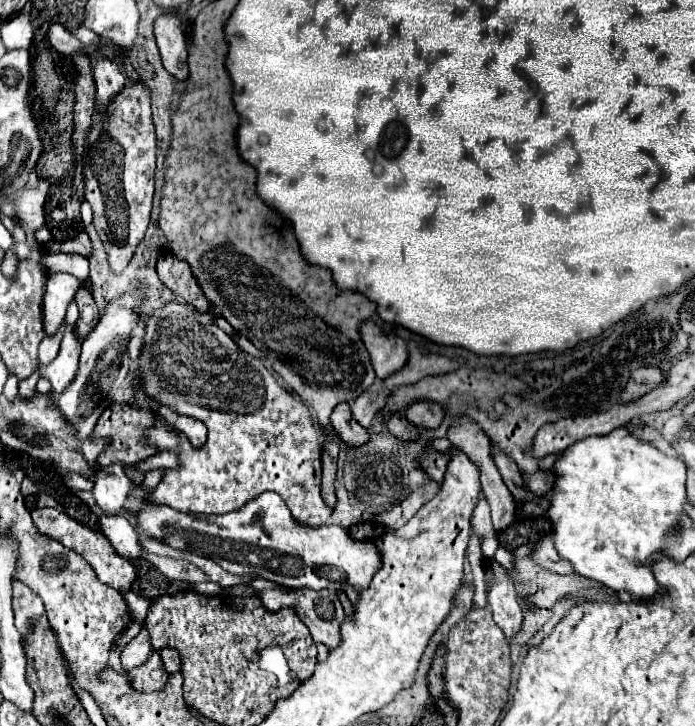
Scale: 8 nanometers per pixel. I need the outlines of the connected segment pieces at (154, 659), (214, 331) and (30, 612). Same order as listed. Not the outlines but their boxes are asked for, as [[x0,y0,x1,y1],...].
[[129,650,167,692],[131,302,333,526],[13,578,45,636]]

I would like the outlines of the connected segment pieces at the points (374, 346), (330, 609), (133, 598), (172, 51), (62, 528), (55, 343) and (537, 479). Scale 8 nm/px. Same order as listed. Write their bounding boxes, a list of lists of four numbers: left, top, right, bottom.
[[361,320,407,378],[259,586,345,648],[125,592,151,622],[155,14,187,82],[31,508,137,594],[39,332,63,364],[523,470,555,496]]

